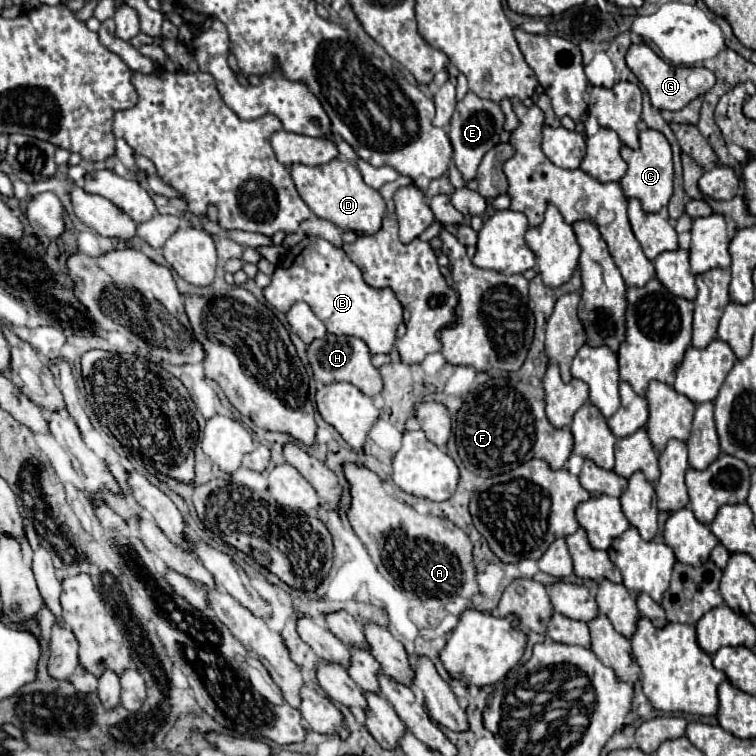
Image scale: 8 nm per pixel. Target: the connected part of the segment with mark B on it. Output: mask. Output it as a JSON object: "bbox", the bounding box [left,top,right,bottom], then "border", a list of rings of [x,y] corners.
{"bbox":[264,237,402,353],"border":[[[304,237],[302,243],[292,249],[294,263],[284,261],[276,267],[270,287],[264,289],[266,301],[286,313],[292,303],[304,301],[310,305],[314,315],[326,325],[328,333],[354,335],[362,339],[370,353],[390,353],[396,341],[396,329],[402,323],[402,305],[392,289],[368,287],[362,279],[360,269],[346,257],[346,253],[326,239]]]}

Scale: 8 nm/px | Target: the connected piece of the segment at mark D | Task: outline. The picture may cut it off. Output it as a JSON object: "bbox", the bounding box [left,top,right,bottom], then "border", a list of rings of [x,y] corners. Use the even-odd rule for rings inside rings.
{"bbox":[292,159,386,233],"border":[[[332,159],[326,165],[308,167],[308,165],[292,165],[294,185],[304,199],[304,203],[320,217],[334,223],[340,229],[350,229],[356,233],[376,233],[386,215],[386,205],[380,193],[368,187],[354,165],[342,163],[340,159]]]}

